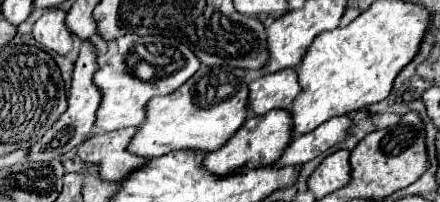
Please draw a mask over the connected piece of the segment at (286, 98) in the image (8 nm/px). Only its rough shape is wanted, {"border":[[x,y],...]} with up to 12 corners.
{"border":[[295,68],[249,84],[253,114],[289,108],[299,96]]}

